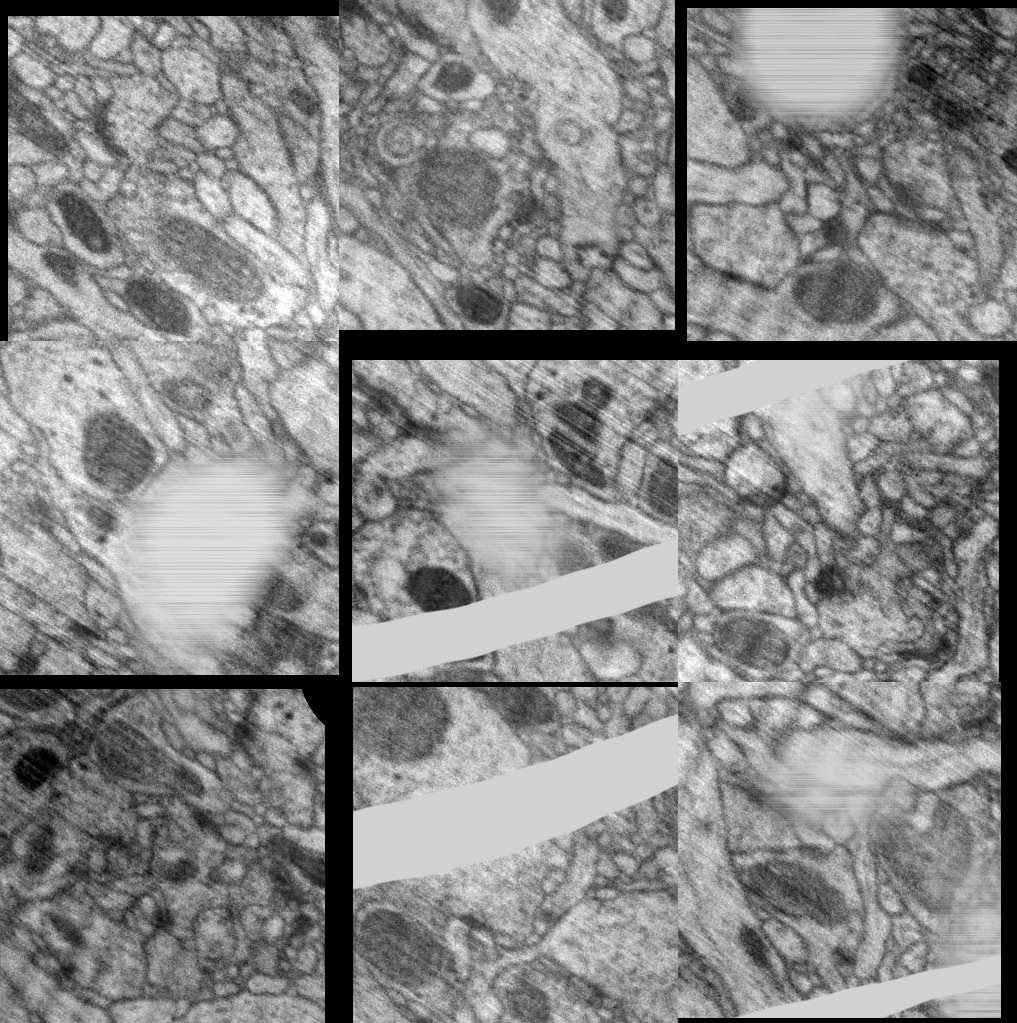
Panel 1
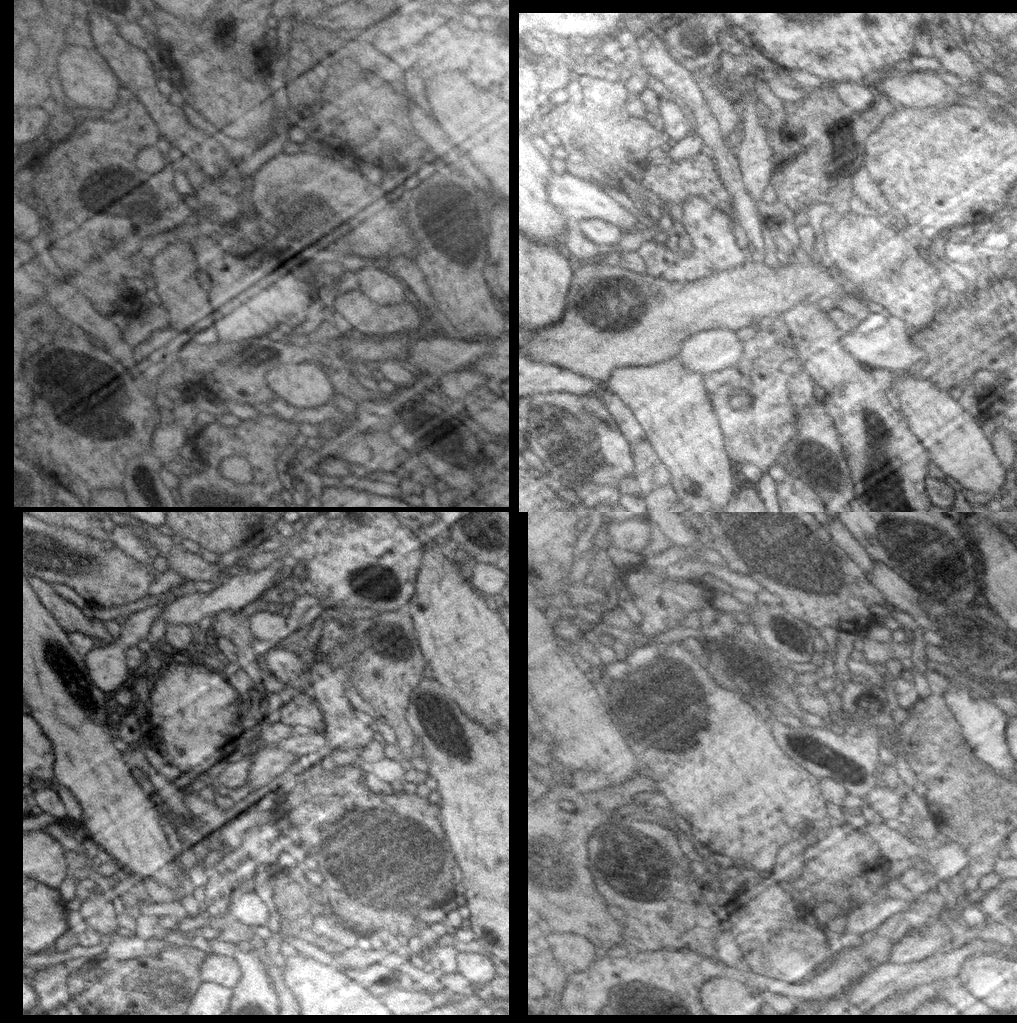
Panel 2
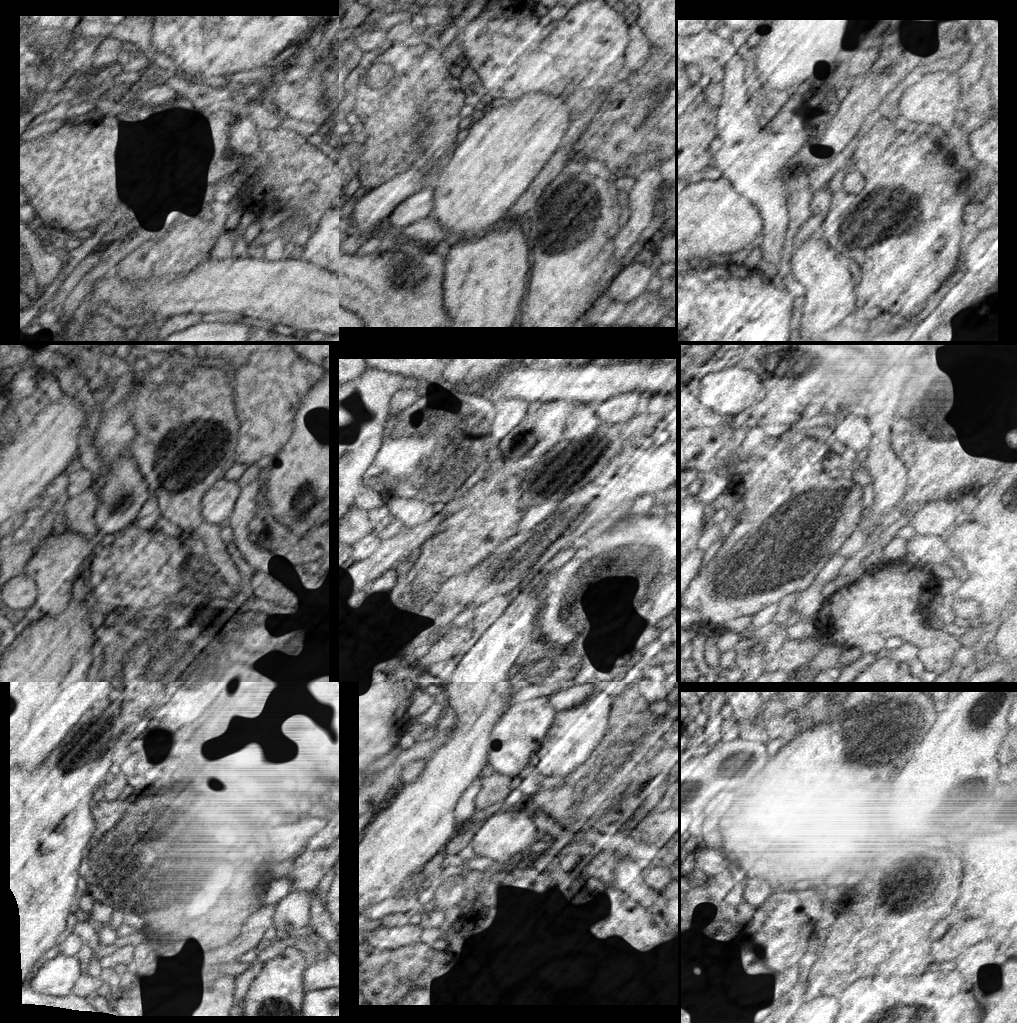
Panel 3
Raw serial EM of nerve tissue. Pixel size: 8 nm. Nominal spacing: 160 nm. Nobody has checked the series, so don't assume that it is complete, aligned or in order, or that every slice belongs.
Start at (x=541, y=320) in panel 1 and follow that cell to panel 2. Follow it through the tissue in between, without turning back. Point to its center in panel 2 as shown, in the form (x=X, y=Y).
(x=405, y=1004)

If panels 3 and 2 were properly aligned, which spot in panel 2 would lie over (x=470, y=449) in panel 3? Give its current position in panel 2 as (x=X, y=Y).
(x=553, y=445)

